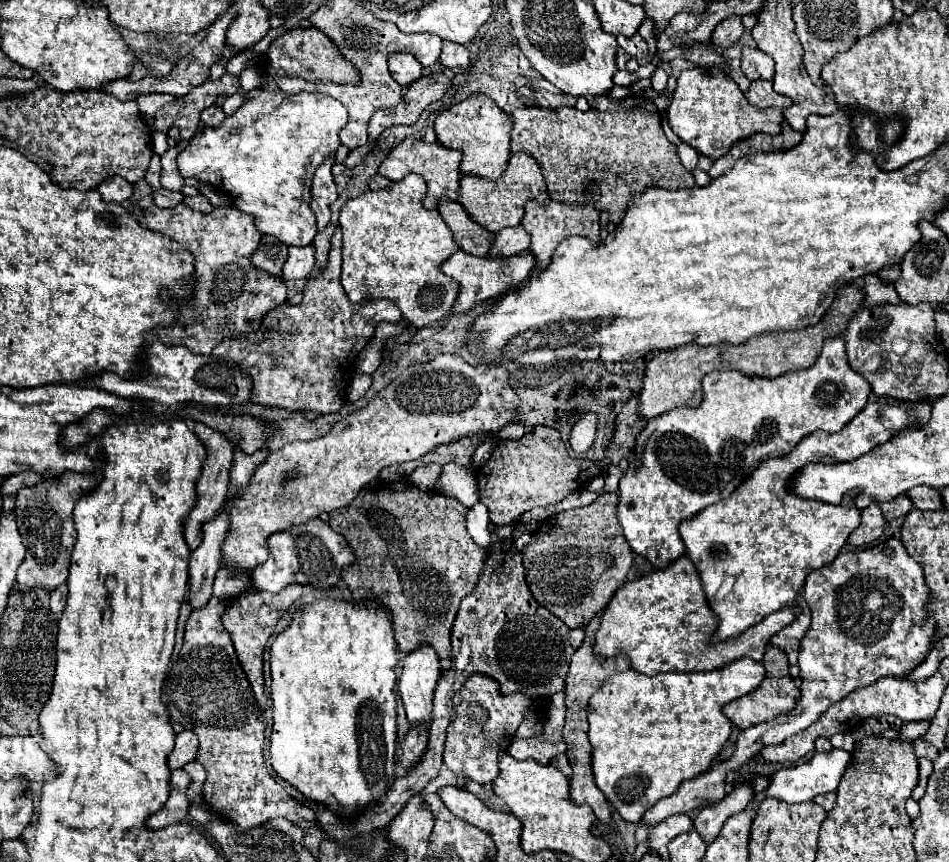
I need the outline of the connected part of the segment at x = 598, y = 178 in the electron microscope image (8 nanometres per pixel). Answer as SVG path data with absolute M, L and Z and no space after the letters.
M628 96L622 100L608 100L598 98L596 108L588 112L578 112L576 108L560 108L560 110L544 110L544 108L520 108L512 110L514 130L512 130L512 152L528 152L538 166L542 168L548 194L556 202L570 202L570 204L586 204L592 202L586 184L596 182L600 190L600 198L594 202L598 212L606 210L610 214L610 222L620 224L628 202L632 196L642 194L652 186L660 186L664 190L678 190L678 188L694 188L694 176L680 164L676 146L668 142L662 124L660 112L656 110L654 102L646 96Z

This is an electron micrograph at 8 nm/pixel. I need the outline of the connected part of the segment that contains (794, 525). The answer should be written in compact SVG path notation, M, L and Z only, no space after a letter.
M882 400L870 402L862 410L862 414L858 414L850 424L846 424L842 432L836 434L814 432L802 438L802 442L798 442L798 446L788 456L762 462L750 474L750 478L742 486L738 486L738 490L734 490L730 498L704 508L694 518L684 520L680 524L680 536L686 544L686 556L694 562L696 570L700 572L700 580L710 600L710 606L720 618L720 626L714 634L714 642L738 636L746 628L758 624L764 616L780 610L782 606L790 606L796 600L798 592L802 590L806 576L812 570L830 564L838 556L840 548L846 544L848 536L856 530L856 526L860 526L860 510L854 506L854 498L858 496L858 490L848 492L842 498L842 502L836 506L816 502L816 500L804 500L790 490L790 484L798 474L798 470L802 470L806 464L840 464L840 462L856 460L866 452L870 452L874 446L888 442L900 430L906 430L910 426L914 428L926 426L930 420L930 410L932 406L928 400L920 400L914 404L882 402Z

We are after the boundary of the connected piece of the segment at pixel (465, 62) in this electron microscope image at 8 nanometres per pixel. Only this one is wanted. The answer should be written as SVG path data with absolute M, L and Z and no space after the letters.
M444 42L442 46L442 54L440 54L440 64L448 70L452 70L454 74L462 74L470 68L470 58L468 58L468 50L462 44L454 44L454 42Z

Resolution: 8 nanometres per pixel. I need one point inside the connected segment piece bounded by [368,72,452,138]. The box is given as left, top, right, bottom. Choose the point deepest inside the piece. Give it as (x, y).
(428, 89)

